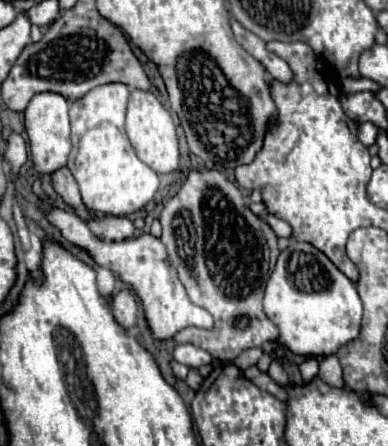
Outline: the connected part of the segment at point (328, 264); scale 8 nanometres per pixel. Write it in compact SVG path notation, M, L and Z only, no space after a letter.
M289 240L289 248L279 254L271 278L265 286L263 310L279 328L279 342L293 354L325 358L337 354L343 344L361 334L363 306L355 284L317 248L307 242Z

